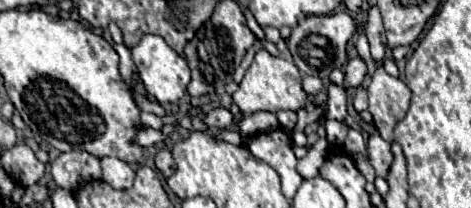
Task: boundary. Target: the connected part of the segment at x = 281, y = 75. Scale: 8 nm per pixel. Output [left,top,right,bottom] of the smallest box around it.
[231,50,307,114]

